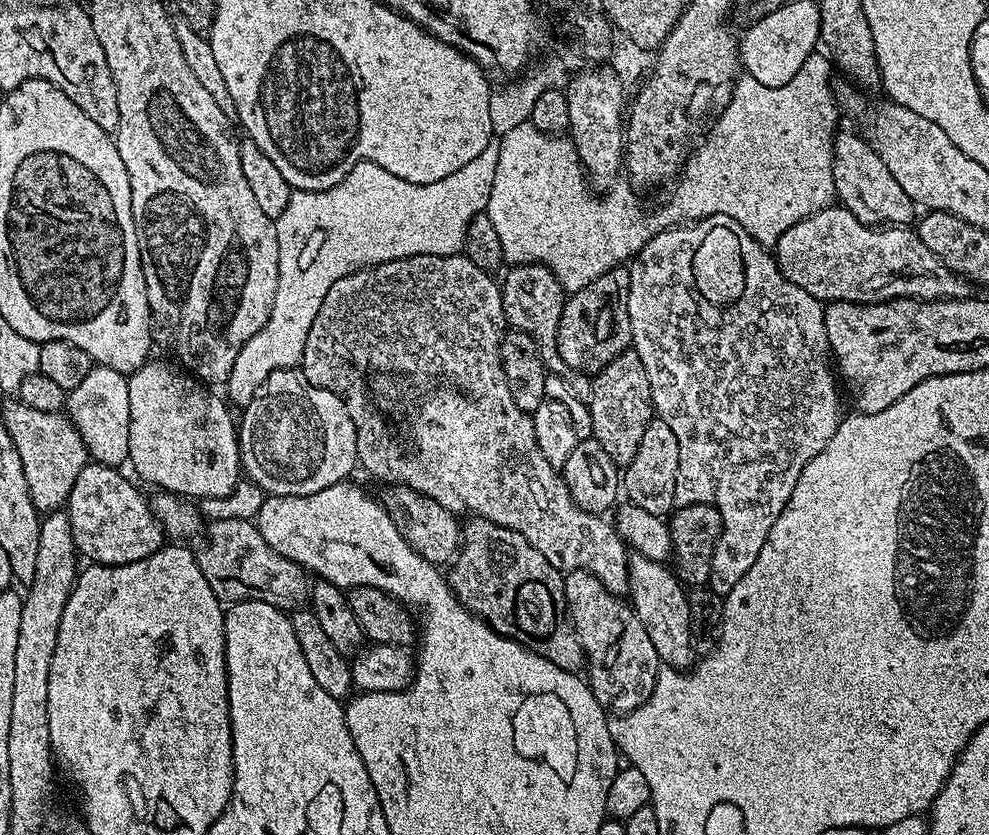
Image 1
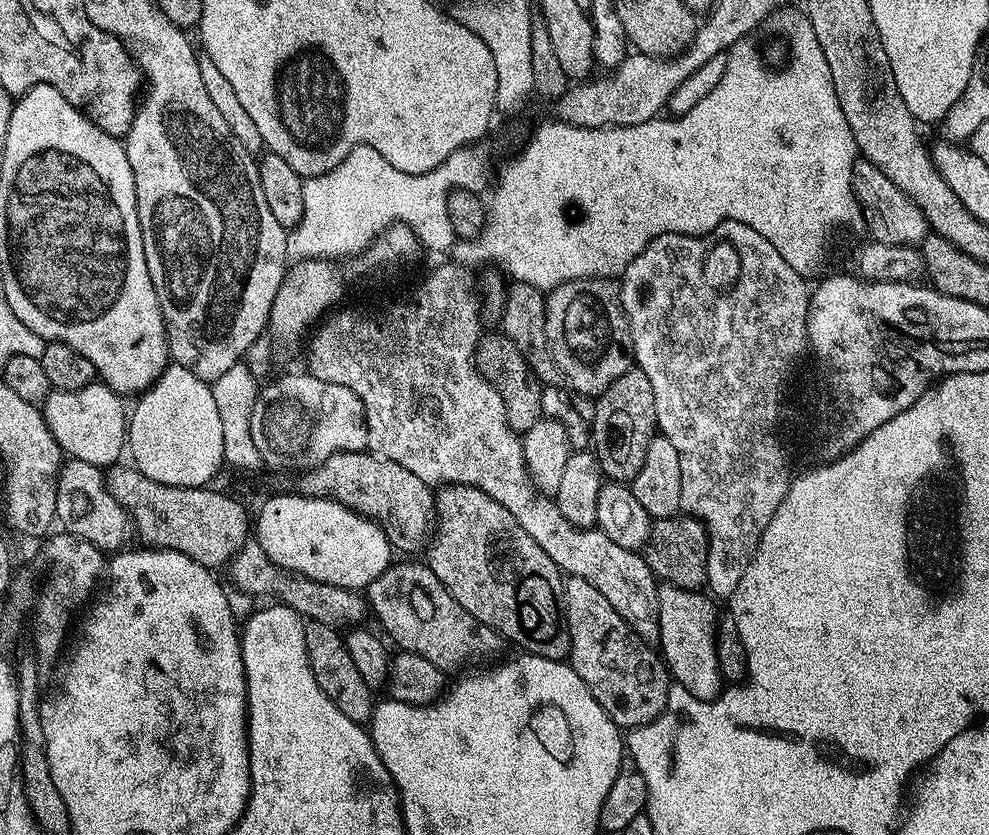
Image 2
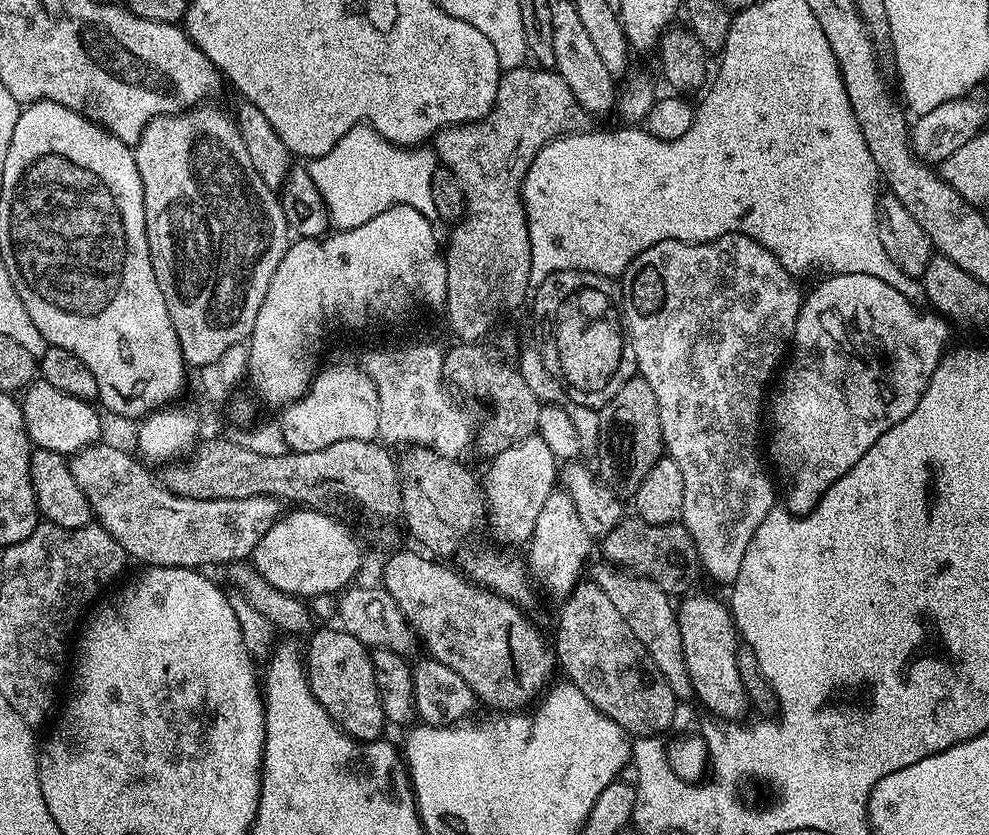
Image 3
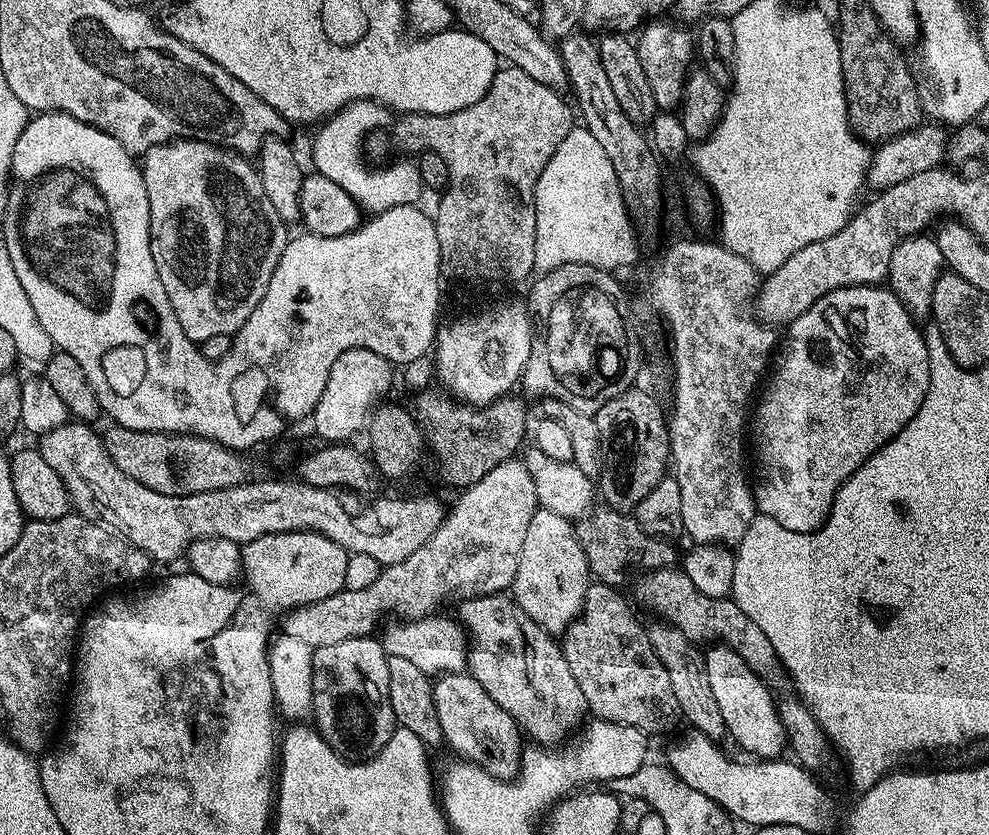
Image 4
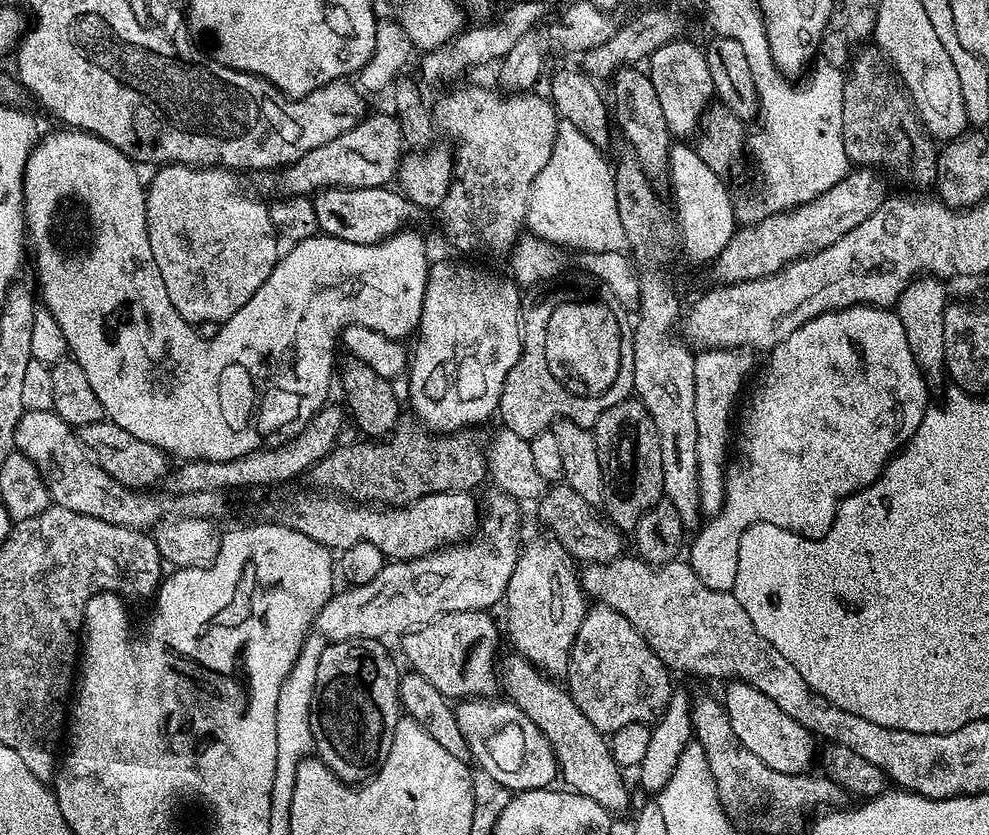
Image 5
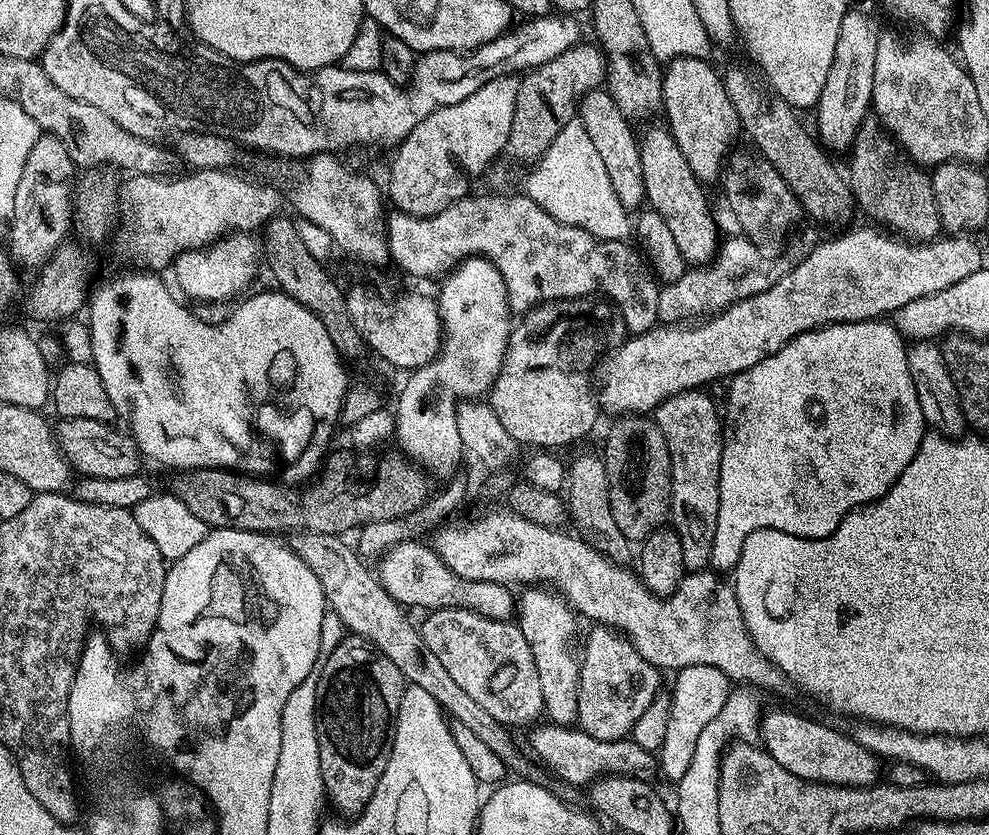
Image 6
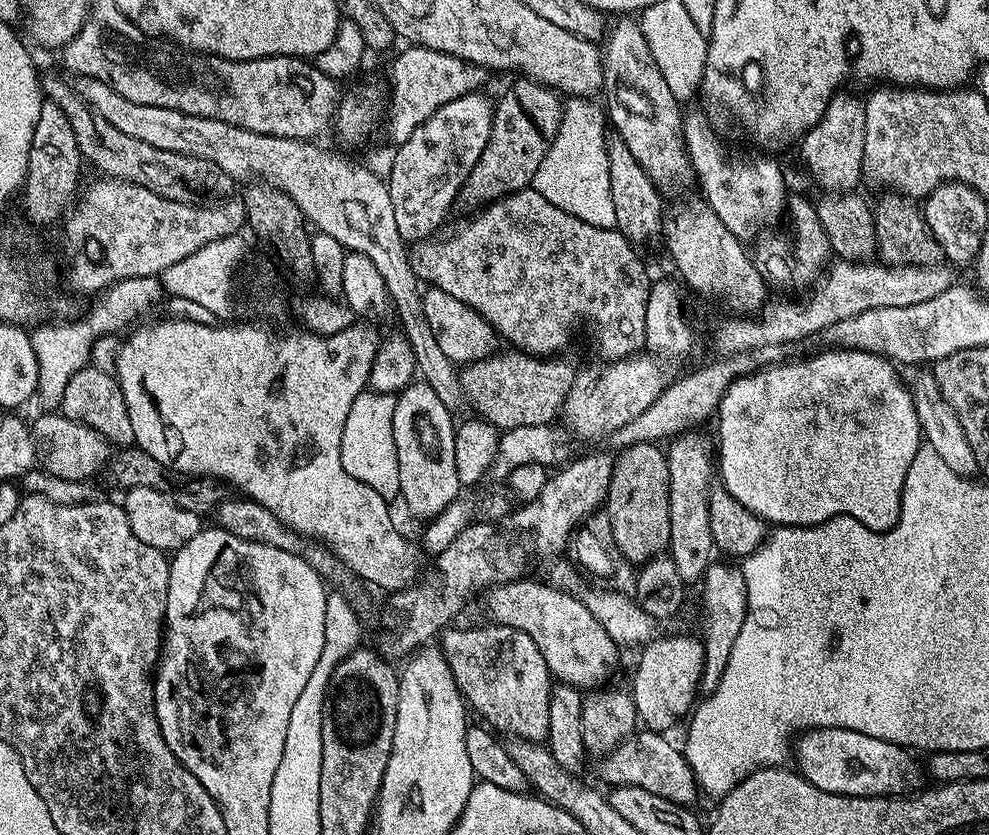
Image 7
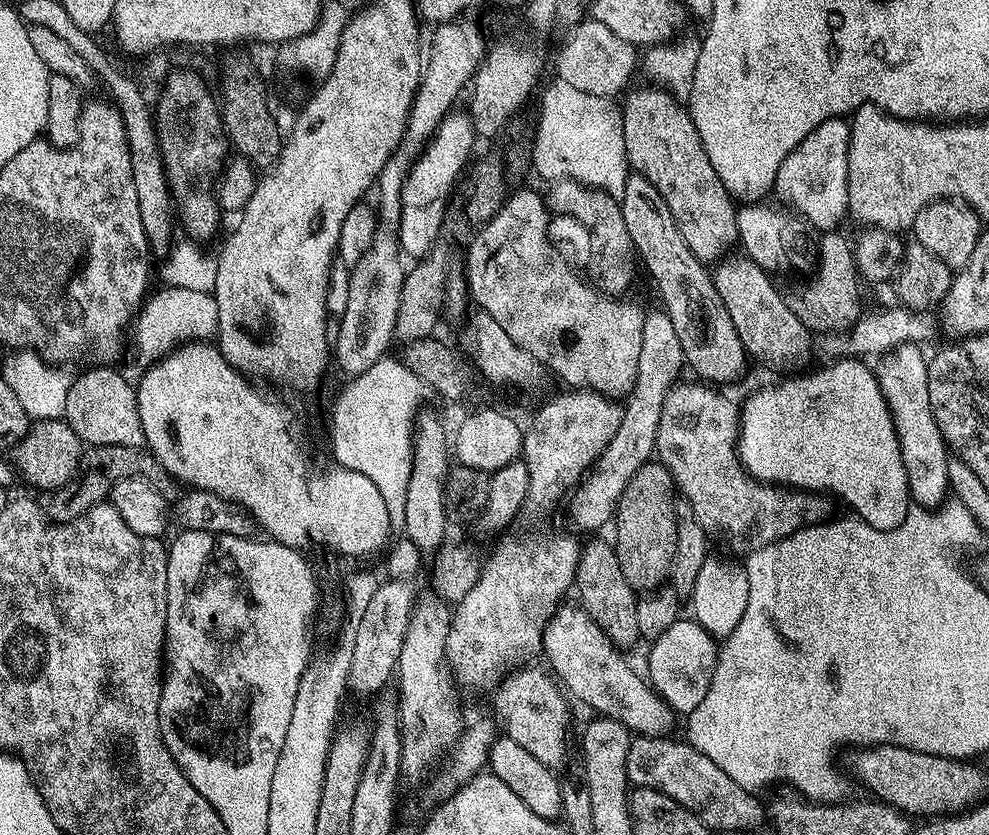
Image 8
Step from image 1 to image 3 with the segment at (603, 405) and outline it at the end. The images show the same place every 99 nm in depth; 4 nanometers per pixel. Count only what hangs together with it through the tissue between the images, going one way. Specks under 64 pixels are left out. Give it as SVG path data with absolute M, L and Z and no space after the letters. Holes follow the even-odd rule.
M637 374L599 409L600 425L598 426L598 457L600 468L598 475L603 483L610 485L621 497L631 497L642 486L642 478L650 474L650 466L665 455L664 435L660 425L660 407L650 382Z

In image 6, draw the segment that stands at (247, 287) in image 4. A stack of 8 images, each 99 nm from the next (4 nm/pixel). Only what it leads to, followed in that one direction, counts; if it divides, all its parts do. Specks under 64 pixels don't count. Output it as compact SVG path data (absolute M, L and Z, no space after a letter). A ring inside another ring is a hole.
M234 232L206 248L183 252L170 265L170 272L176 275L175 287L180 287L189 296L189 301L201 300L204 304L216 304L219 300L230 299L231 296L239 297L239 292L255 278L256 271L262 268L262 244L256 238L252 234Z

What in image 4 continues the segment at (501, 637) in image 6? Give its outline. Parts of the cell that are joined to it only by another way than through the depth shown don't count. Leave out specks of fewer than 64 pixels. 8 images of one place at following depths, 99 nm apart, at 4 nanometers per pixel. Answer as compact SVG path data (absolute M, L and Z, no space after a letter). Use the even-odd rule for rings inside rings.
M440 615L420 616L416 620L400 618L395 621L397 624L385 623L384 633L382 628L378 636L385 656L408 660L430 678L443 676L446 672L465 671L468 662L466 633L455 619L447 620Z

